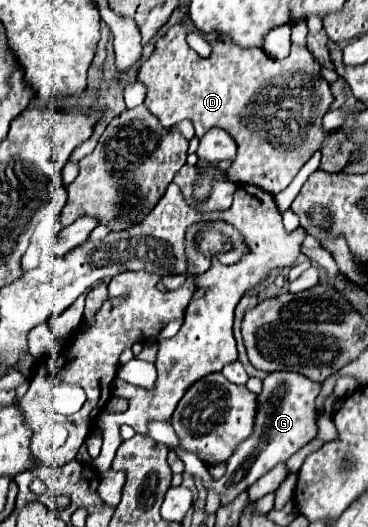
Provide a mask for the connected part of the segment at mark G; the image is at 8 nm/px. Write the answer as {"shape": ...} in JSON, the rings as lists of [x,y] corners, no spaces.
{"shape":[[[271,372],[263,380],[263,392],[259,392],[259,410],[257,410],[257,422],[255,422],[255,434],[243,442],[235,454],[227,462],[227,472],[223,478],[215,480],[207,466],[199,462],[193,454],[187,454],[179,448],[177,436],[173,432],[173,426],[161,426],[161,422],[149,422],[147,430],[149,436],[157,442],[163,442],[165,446],[173,448],[177,456],[185,462],[185,472],[191,476],[201,478],[203,486],[207,490],[213,490],[221,498],[221,506],[229,506],[241,492],[245,492],[253,482],[257,482],[261,476],[265,476],[271,468],[285,462],[291,454],[295,454],[301,446],[311,442],[317,434],[317,410],[315,410],[315,398],[321,392],[321,384],[305,378],[297,372]]]}

